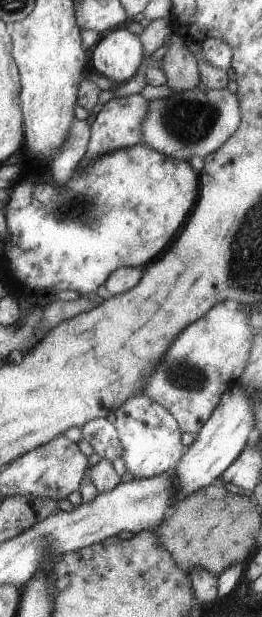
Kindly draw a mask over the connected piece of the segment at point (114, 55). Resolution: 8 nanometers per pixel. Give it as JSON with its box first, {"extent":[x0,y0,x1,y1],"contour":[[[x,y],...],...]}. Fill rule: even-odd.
{"extent":[92,25,145,86],"contour":[[[126,25],[100,36],[92,49],[94,68],[115,86],[134,78],[145,58],[140,38],[132,34]]]}

